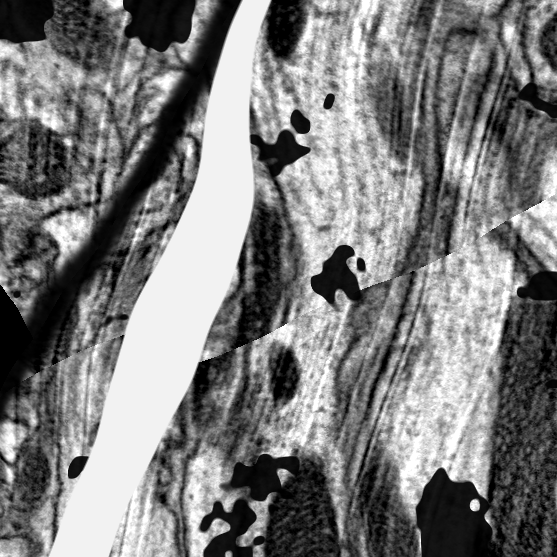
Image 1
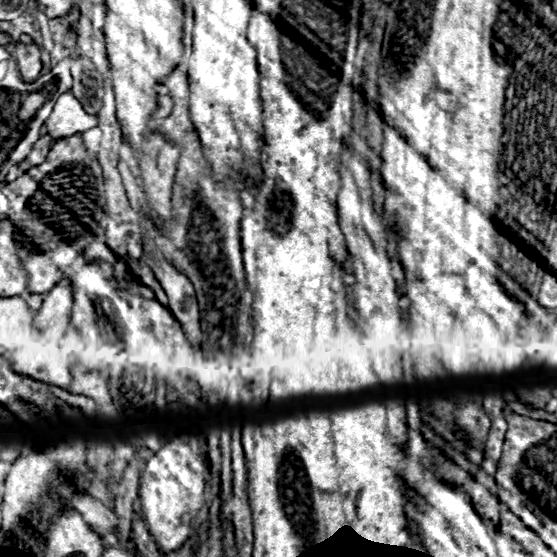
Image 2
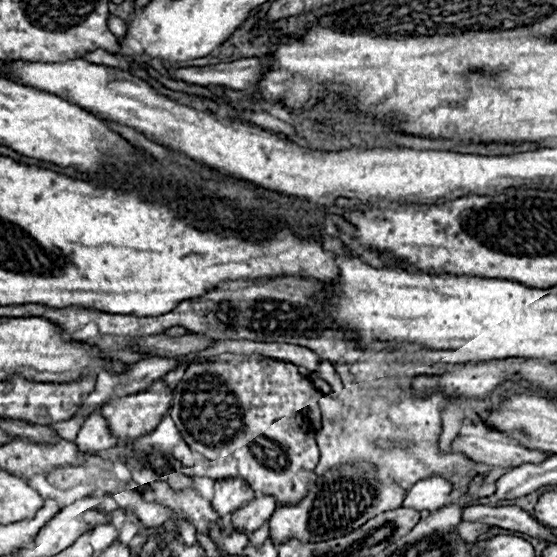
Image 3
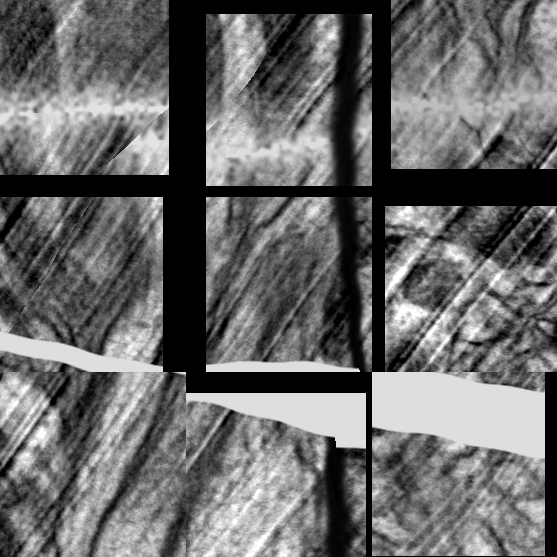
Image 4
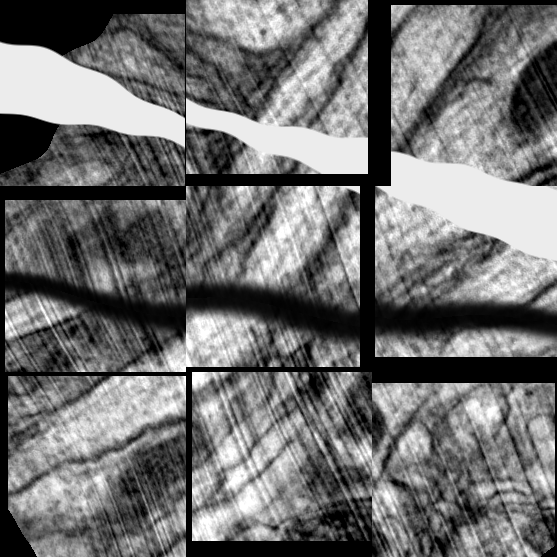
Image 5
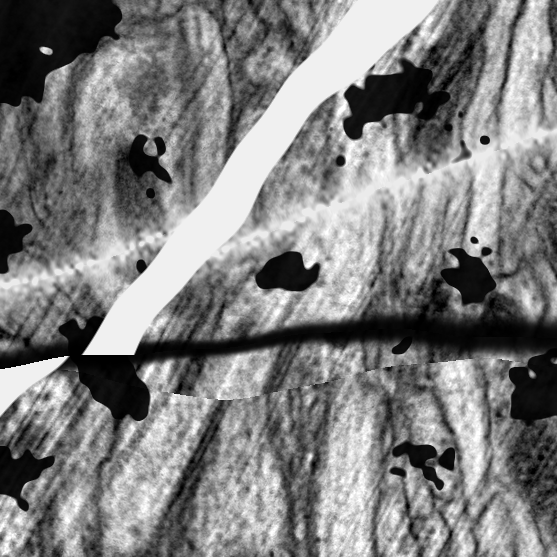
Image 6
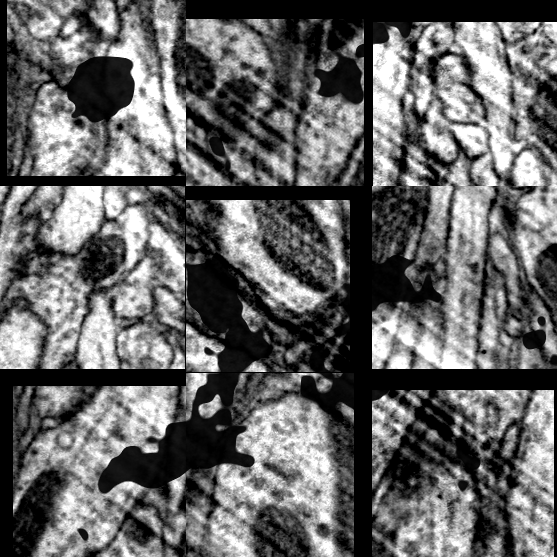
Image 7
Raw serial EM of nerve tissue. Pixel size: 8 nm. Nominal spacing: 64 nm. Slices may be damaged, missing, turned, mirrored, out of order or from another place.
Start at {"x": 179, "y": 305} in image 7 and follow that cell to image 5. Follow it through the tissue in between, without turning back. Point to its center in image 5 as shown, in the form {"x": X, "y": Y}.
{"x": 423, "y": 475}

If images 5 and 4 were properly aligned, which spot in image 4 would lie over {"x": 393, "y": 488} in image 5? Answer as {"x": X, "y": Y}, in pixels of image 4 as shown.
{"x": 503, "y": 292}

